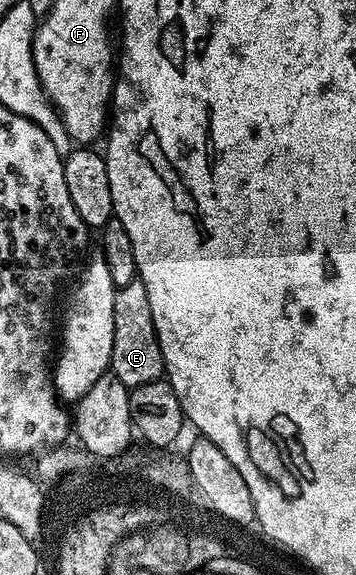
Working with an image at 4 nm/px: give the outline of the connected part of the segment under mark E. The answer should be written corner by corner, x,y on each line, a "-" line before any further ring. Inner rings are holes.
141,279
119,287
113,298
113,346
110,357
111,373
130,390
159,380
165,373
163,353
155,334
151,305
148,304
147,289

